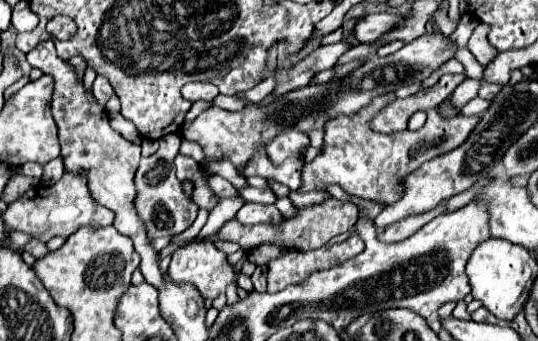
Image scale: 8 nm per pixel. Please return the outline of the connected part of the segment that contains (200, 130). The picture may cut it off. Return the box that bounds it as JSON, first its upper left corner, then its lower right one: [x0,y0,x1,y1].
[181,33,457,167]

